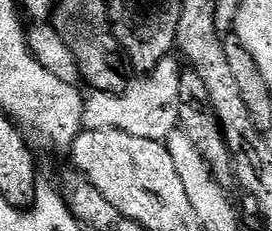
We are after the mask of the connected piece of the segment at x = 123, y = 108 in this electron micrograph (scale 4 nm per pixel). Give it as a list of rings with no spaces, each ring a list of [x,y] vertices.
[[[170,56],[159,60],[159,64],[150,74],[130,81],[129,87],[120,94],[92,91],[85,98],[84,129],[115,128],[131,132],[131,136],[143,136],[143,140],[165,142],[179,126],[179,80],[182,73],[182,63],[176,57]]]

